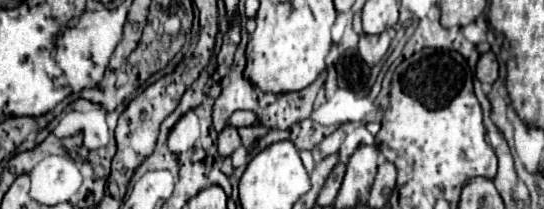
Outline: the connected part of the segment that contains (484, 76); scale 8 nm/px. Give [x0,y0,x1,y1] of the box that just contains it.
[475,52,499,84]

